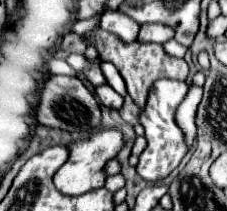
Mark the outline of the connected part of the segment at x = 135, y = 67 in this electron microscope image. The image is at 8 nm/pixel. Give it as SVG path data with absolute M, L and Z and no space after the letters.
M99 24L93 30L85 32L83 40L91 40L91 44L97 48L101 60L107 60L107 62L117 66L117 70L121 72L121 76L127 84L129 96L133 98L133 102L141 110L145 108L149 88L153 86L155 80L159 80L159 78L187 78L187 74L189 74L187 62L167 56L159 44L141 44L141 42L129 42L127 44L127 42L121 42L121 38L117 38L117 34L109 34L109 32L101 30Z

